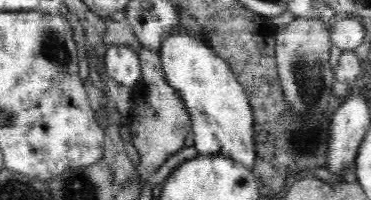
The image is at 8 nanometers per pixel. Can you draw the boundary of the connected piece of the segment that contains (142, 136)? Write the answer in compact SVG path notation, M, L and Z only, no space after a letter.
M144 47L137 53L141 65L141 80L144 85L144 109L136 109L134 117L130 119L130 132L132 133L133 146L137 149L140 162L137 173L143 183L148 177L162 167L174 153L184 147L184 139L192 131L191 117L174 87L165 80L164 71L161 69L159 52Z

